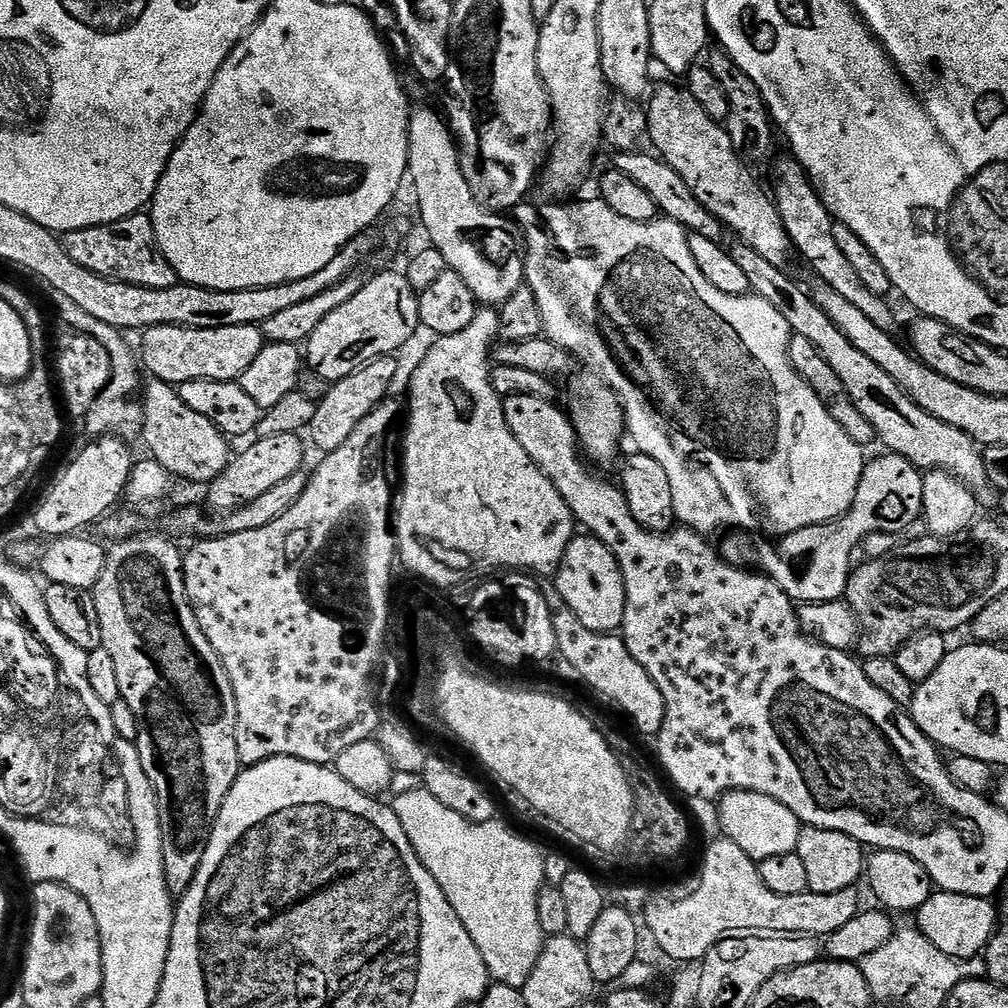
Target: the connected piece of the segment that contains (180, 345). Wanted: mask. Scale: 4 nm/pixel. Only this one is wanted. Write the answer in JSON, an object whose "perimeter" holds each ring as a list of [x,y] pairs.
{"perimeter":[[[154,326],[143,329],[140,338],[138,359],[143,371],[149,372],[151,379],[173,386],[199,380],[239,381],[266,343],[263,331],[257,326],[222,326],[218,330]]]}

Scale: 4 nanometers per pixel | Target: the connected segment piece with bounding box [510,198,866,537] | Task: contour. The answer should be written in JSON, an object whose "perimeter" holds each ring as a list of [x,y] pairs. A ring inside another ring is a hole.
{"perimeter":[[[599,198],[584,200],[581,204],[568,203],[572,202],[548,202],[545,208],[535,208],[531,202],[525,202],[516,204],[510,210],[511,223],[519,228],[524,237],[524,278],[527,287],[534,290],[534,298],[538,298],[538,310],[542,310],[544,323],[543,335],[577,357],[588,356],[589,362],[597,368],[593,369],[600,379],[619,396],[620,404],[624,407],[626,432],[630,440],[632,436],[636,443],[635,451],[650,454],[650,458],[655,458],[670,477],[677,521],[683,527],[701,534],[716,532],[719,528],[752,530],[757,527],[757,512],[761,522],[770,531],[776,532],[777,537],[781,537],[845,516],[852,508],[854,494],[858,494],[858,482],[866,463],[865,449],[856,444],[854,438],[850,438],[850,434],[838,426],[838,422],[834,422],[818,394],[814,394],[798,370],[794,370],[788,353],[794,334],[786,318],[782,318],[782,314],[778,314],[778,310],[774,310],[766,298],[751,294],[722,294],[718,286],[706,282],[706,274],[698,270],[694,254],[690,254],[689,233],[678,222],[667,218],[657,218],[648,224],[630,222],[630,218],[614,214],[614,210],[610,210],[610,206],[606,206]]]}

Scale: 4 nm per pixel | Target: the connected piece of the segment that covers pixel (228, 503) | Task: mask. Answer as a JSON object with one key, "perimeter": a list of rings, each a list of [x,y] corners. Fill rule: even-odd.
{"perimeter":[[[274,434],[274,438],[262,436],[253,439],[251,441],[253,444],[237,460],[235,457],[218,479],[207,485],[209,504],[207,507],[216,514],[231,514],[235,508],[248,507],[250,502],[278,486],[278,482],[286,482],[290,474],[299,472],[305,467],[304,444],[300,439],[297,434]]]}

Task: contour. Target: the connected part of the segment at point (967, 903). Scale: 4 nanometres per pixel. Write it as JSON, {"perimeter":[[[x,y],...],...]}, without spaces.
{"perimeter":[[[933,891],[932,896],[915,913],[914,924],[922,935],[938,950],[955,960],[969,960],[981,955],[997,931],[1000,912],[989,898],[954,894],[950,891]]]}

